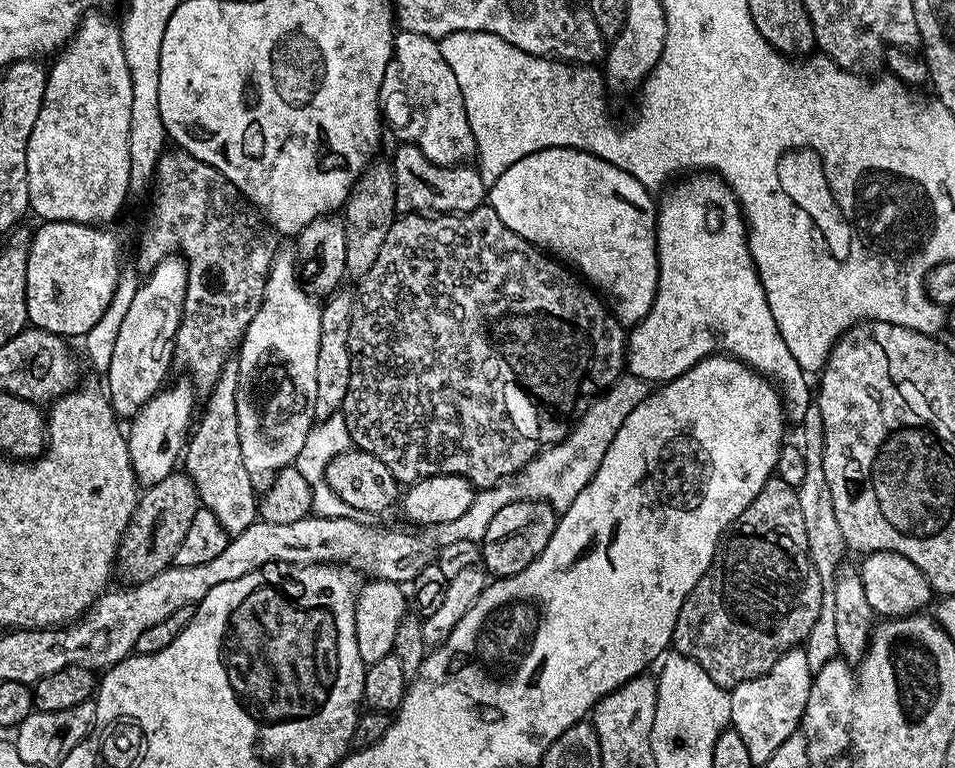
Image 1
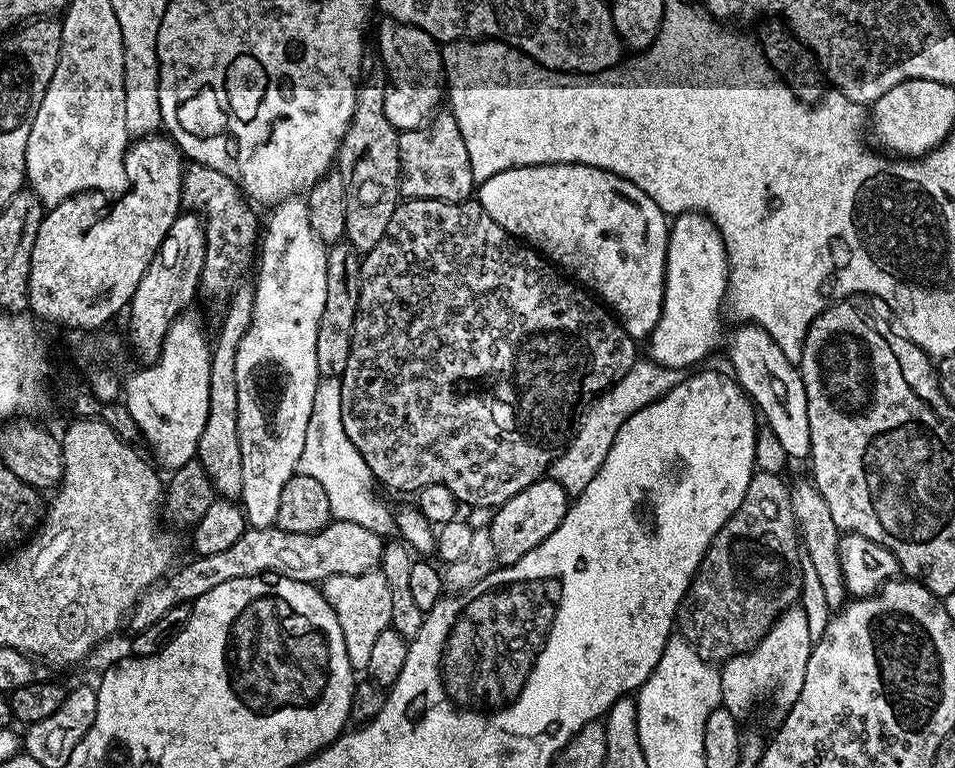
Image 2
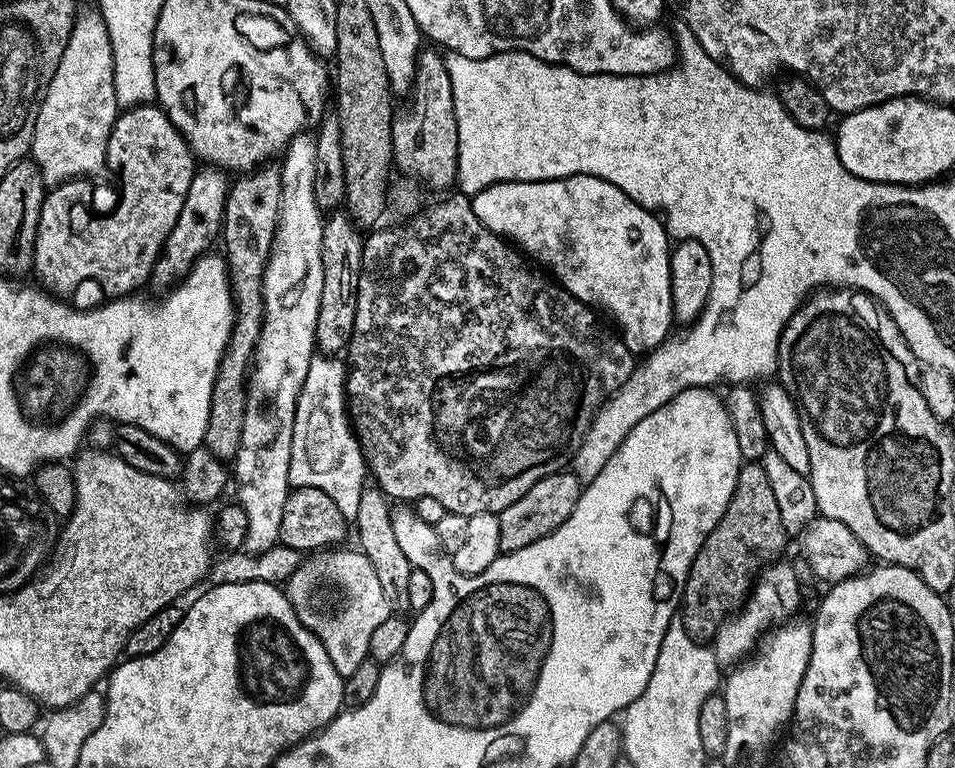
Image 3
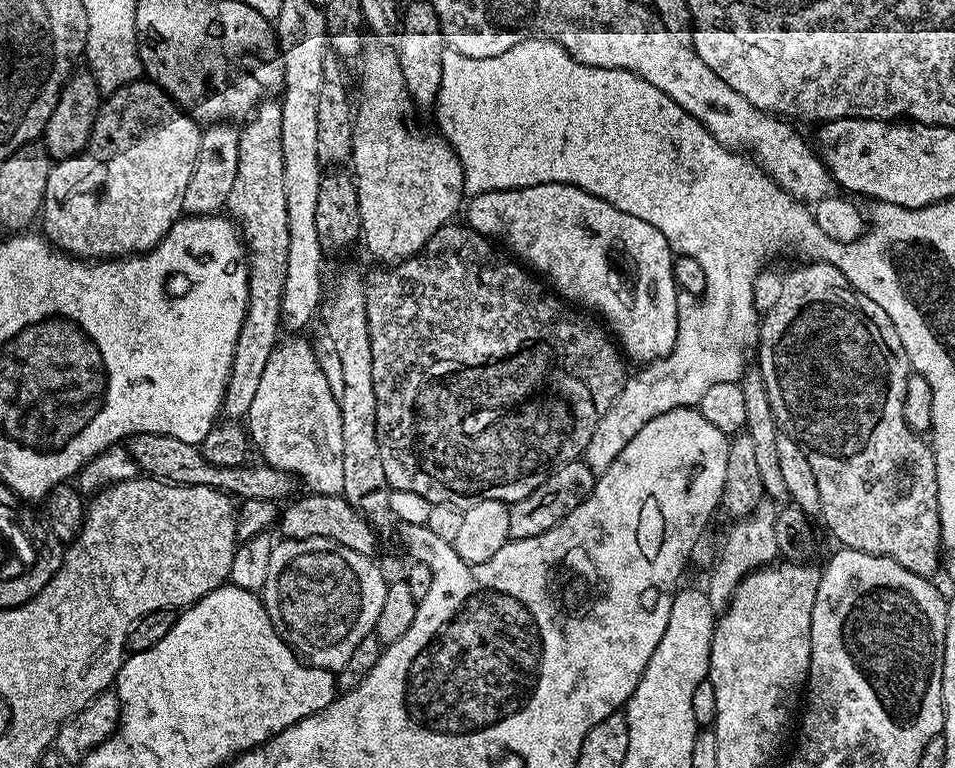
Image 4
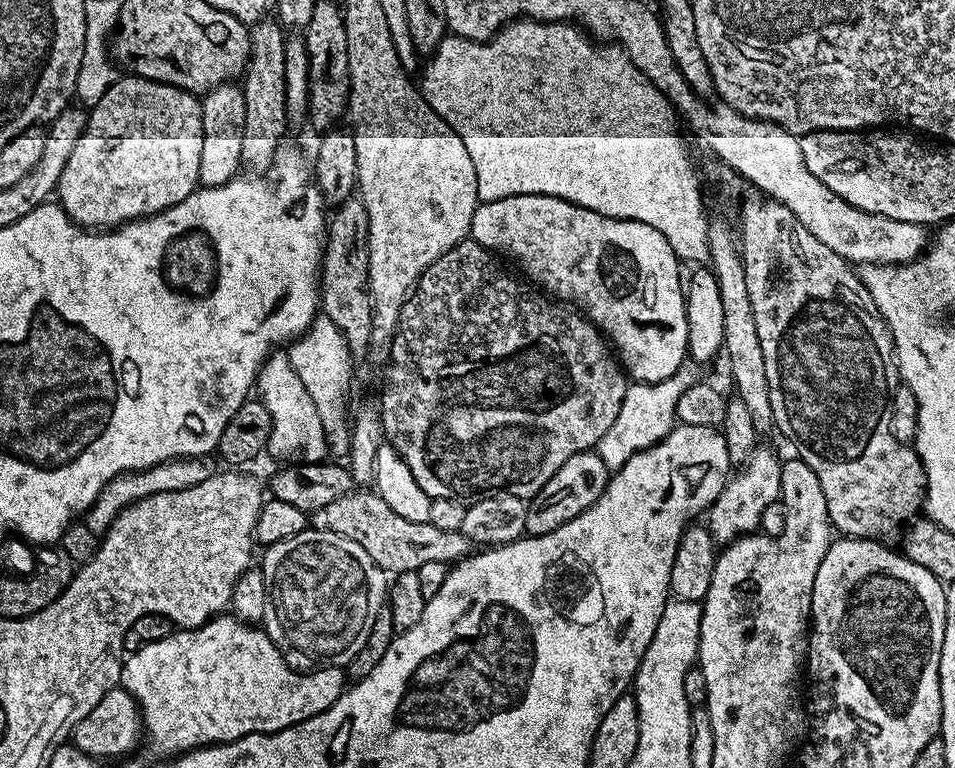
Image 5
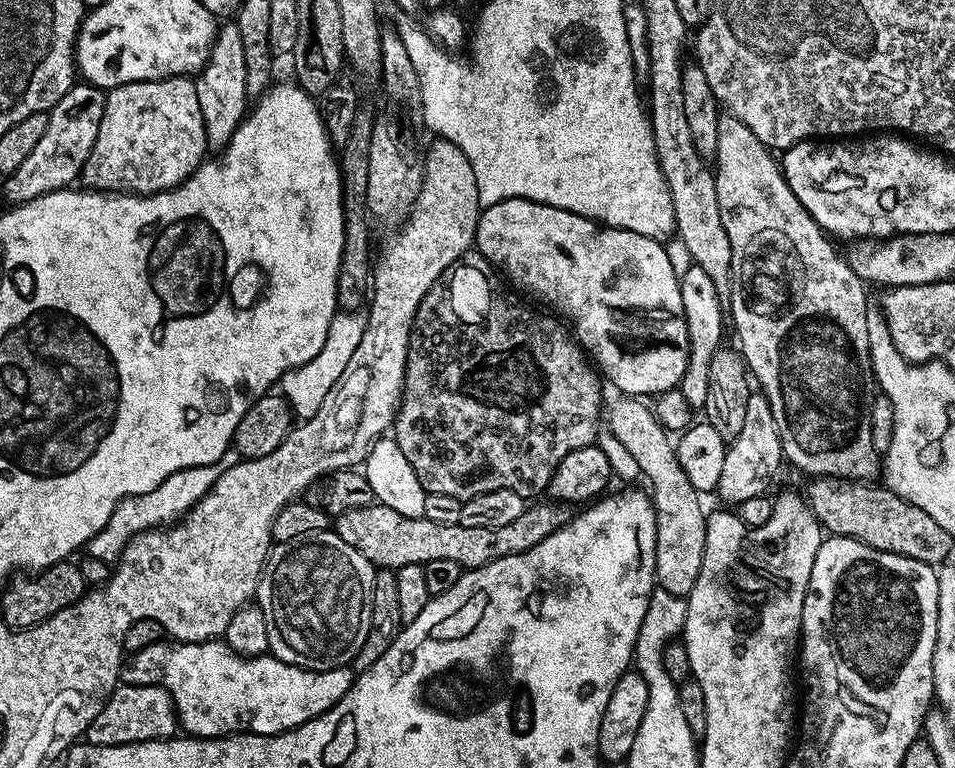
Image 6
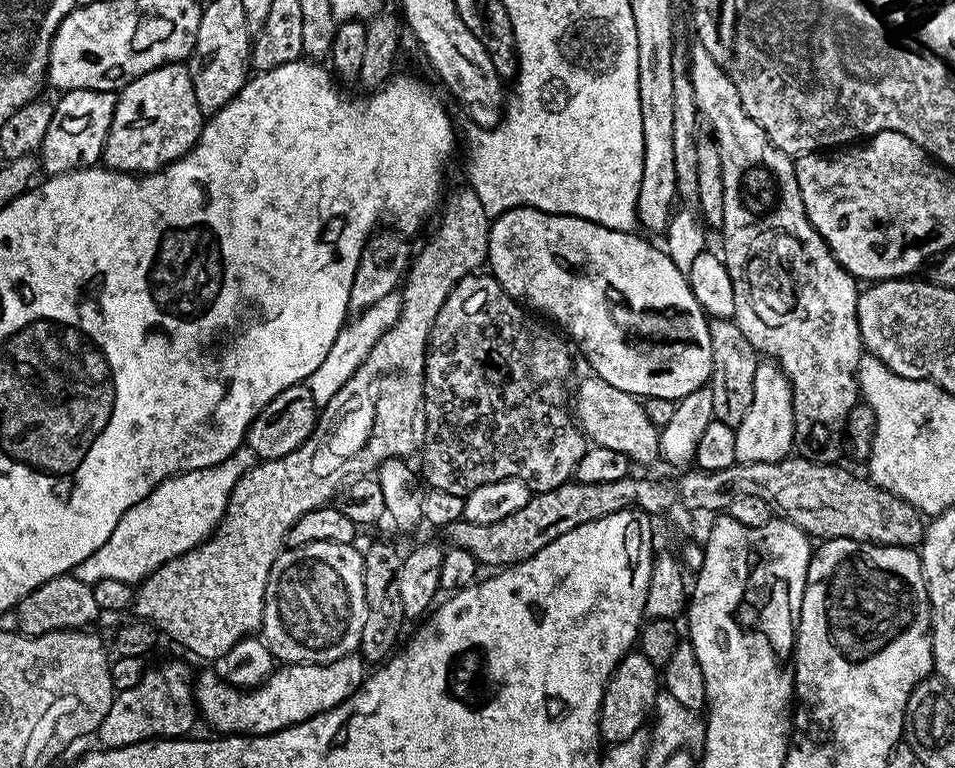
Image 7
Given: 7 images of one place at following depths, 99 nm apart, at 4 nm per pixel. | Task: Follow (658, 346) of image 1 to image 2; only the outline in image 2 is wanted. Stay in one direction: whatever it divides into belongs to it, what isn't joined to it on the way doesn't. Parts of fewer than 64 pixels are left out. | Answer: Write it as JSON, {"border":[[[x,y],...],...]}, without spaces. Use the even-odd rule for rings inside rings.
{"border":[[[684,212],[681,214],[681,216],[675,217],[675,219],[671,221],[670,227],[668,229],[668,253],[666,254],[666,262],[664,263],[664,309],[662,310],[662,314],[658,318],[658,326],[654,326],[654,330],[652,331],[651,336],[649,336],[646,341],[646,347],[648,347],[648,352],[646,352],[647,359],[654,361],[655,364],[661,364],[662,366],[666,366],[667,368],[678,368],[681,370],[691,369],[693,366],[696,366],[696,365],[691,366],[691,364],[696,364],[699,362],[699,360],[706,359],[708,356],[708,352],[714,351],[715,348],[718,347],[720,344],[720,308],[722,312],[722,309],[725,307],[726,304],[727,294],[728,294],[728,255],[726,254],[726,250],[724,249],[724,243],[722,242],[722,238],[720,237],[720,231],[716,229],[716,227],[714,226],[714,222],[708,219],[708,217],[705,216],[704,213],[702,212]],[[748,322],[732,336],[732,341],[728,344],[728,360],[732,363],[731,371],[734,373],[734,379],[744,393],[748,396],[756,406],[756,411],[762,417],[763,423],[774,434],[774,438],[778,438],[778,442],[782,442],[782,450],[786,450],[786,454],[793,460],[807,461],[812,454],[810,446],[810,414],[806,406],[806,386],[800,377],[800,369],[793,361],[786,358],[786,354],[782,354],[782,350],[774,342],[774,338],[770,338],[770,334],[766,334],[766,330],[756,327],[755,324]]]}

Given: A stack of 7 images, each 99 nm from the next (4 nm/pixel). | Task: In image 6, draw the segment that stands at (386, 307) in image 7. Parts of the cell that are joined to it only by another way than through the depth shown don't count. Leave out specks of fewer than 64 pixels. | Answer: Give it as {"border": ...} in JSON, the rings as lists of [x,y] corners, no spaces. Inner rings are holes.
{"border":[[[340,310],[331,319],[330,329],[327,330],[326,341],[322,348],[310,360],[300,367],[291,368],[283,375],[279,387],[284,398],[292,406],[293,413],[303,421],[313,417],[328,391],[338,382],[342,372],[349,365],[350,357],[355,347],[361,342],[362,334],[368,325],[368,315],[362,310]]]}

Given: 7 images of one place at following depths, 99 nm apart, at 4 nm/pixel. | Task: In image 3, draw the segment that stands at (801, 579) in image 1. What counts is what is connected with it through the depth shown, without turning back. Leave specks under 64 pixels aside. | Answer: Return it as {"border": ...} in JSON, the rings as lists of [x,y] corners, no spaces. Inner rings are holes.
{"border":[[[741,463],[726,514],[722,514],[718,526],[702,542],[702,550],[698,550],[684,583],[682,619],[693,638],[708,642],[715,637],[721,621],[745,603],[761,565],[783,553],[780,551],[784,548],[784,539],[782,514],[778,514],[778,501],[774,499],[763,463]]]}

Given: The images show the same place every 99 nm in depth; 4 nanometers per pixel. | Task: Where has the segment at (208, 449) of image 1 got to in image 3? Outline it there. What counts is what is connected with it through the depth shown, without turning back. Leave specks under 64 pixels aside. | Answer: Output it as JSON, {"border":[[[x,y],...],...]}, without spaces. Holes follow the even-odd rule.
{"border":[[[257,166],[251,172],[237,175],[231,181],[228,197],[224,203],[224,226],[222,229],[223,255],[228,266],[228,287],[232,290],[232,329],[224,347],[222,358],[214,378],[214,390],[210,394],[210,418],[206,422],[203,447],[208,448],[219,460],[235,461],[236,451],[242,442],[242,418],[246,418],[246,392],[248,374],[256,354],[256,343],[264,325],[264,275],[270,258],[272,243],[276,237],[276,227],[280,217],[280,195],[282,182],[280,170],[276,166]]]}

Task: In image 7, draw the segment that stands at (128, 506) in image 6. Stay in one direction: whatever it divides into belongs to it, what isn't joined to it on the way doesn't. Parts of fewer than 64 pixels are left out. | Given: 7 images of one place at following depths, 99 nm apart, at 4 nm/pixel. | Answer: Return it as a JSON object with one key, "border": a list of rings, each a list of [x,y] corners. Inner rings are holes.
{"border":[[[242,446],[222,462],[189,472],[179,472],[164,480],[142,502],[130,506],[114,526],[114,534],[98,546],[90,558],[74,565],[74,574],[86,584],[114,578],[135,585],[154,569],[203,544],[224,519],[234,486],[258,463],[254,450]]]}

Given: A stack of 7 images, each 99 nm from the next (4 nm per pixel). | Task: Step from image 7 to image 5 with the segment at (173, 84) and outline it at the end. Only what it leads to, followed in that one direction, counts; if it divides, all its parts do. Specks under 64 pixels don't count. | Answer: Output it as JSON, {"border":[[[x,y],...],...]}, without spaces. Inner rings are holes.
{"border":[[[135,74],[121,75],[98,98],[98,102],[91,105],[88,112],[88,125],[84,128],[83,134],[74,142],[74,151],[70,154],[70,159],[66,162],[66,167],[62,169],[62,178],[58,178],[55,199],[58,201],[60,209],[64,211],[80,227],[89,230],[111,230],[119,228],[122,224],[129,224],[132,220],[140,220],[144,216],[153,216],[178,202],[182,202],[191,192],[196,191],[200,184],[198,178],[198,162],[202,162],[202,103],[201,97],[195,92],[187,92],[181,88],[176,88],[173,84],[159,84],[157,80],[147,80],[145,76]]]}

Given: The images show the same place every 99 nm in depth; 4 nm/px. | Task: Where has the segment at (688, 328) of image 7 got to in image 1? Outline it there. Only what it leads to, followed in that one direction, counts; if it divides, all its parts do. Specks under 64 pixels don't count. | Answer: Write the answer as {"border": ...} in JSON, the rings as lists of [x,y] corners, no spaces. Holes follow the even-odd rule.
{"border":[[[543,148],[518,158],[487,189],[487,203],[514,234],[571,266],[606,301],[606,307],[621,324],[635,326],[656,301],[660,263],[656,257],[656,213],[653,193],[626,170],[581,148]]]}

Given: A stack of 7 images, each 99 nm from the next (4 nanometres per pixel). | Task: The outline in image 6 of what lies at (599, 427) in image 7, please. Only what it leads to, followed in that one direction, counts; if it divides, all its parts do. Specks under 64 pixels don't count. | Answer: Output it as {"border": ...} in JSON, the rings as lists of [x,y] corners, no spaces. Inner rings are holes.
{"border":[[[615,397],[616,400],[607,407],[606,418],[610,420],[611,435],[618,438],[630,451],[631,457],[637,462],[641,475],[648,478],[650,482],[650,495],[653,507],[656,510],[656,550],[655,568],[656,582],[659,587],[667,593],[674,594],[676,597],[687,597],[692,592],[697,581],[698,574],[701,572],[702,556],[705,550],[705,530],[707,528],[708,516],[704,514],[701,493],[689,480],[689,476],[682,470],[681,464],[677,460],[676,449],[673,441],[670,442],[669,433],[664,429],[657,419],[653,409],[644,404],[637,397]]]}

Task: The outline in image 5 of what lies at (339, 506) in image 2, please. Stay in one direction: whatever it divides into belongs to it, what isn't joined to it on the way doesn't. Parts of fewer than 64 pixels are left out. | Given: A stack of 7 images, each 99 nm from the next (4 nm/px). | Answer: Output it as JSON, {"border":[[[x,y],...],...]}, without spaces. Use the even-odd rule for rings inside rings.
{"border":[[[276,350],[269,355],[264,362],[264,367],[260,369],[258,377],[258,388],[264,391],[262,403],[272,419],[272,429],[268,439],[267,451],[273,452],[276,456],[292,456],[288,458],[299,458],[304,462],[320,462],[329,455],[326,438],[324,437],[322,418],[319,417],[318,410],[311,401],[310,394],[307,393],[306,387],[298,378],[298,374],[291,368],[288,361],[288,353],[284,350]]]}

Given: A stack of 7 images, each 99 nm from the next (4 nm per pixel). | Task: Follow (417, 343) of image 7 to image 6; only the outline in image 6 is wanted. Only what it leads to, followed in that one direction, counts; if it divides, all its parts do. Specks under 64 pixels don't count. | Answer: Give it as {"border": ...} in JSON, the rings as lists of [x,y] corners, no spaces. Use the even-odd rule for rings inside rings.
{"border":[[[433,139],[433,144],[426,149],[424,156],[424,181],[411,215],[399,229],[400,237],[385,250],[375,261],[374,271],[370,276],[370,303],[367,305],[368,325],[362,334],[361,342],[350,357],[348,372],[360,368],[360,372],[400,372],[406,370],[408,361],[408,343],[412,337],[412,323],[416,320],[416,311],[426,298],[426,294],[439,281],[440,277],[454,264],[459,264],[476,242],[476,227],[480,221],[482,205],[478,198],[478,182],[474,182],[474,166],[448,140]]]}

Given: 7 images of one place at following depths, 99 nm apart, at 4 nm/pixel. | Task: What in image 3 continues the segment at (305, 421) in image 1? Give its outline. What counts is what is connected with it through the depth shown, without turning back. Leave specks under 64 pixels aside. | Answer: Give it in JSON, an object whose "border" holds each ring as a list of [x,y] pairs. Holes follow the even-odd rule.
{"border":[[[315,135],[293,136],[278,164],[282,182],[280,217],[264,275],[264,325],[248,374],[246,418],[242,418],[242,442],[234,461],[235,499],[246,510],[243,551],[253,554],[277,547],[280,538],[282,510],[290,491],[288,470],[296,403],[316,352],[325,217],[314,202],[315,149]]]}

